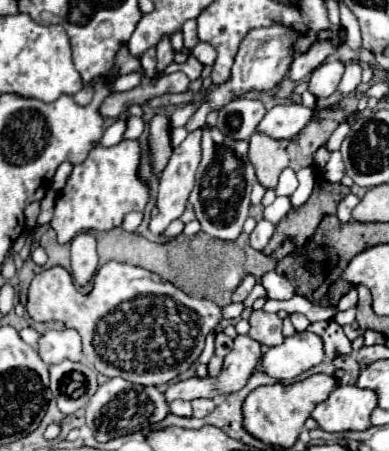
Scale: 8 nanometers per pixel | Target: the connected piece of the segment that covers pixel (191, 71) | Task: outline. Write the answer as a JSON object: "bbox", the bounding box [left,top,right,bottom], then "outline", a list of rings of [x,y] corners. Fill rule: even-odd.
{"bbox":[166,54,204,80],"outline":[[[190,54],[188,56],[188,62],[186,64],[170,64],[168,68],[166,68],[166,72],[170,74],[170,72],[176,72],[176,70],[182,70],[184,74],[188,74],[188,78],[190,80],[196,80],[196,78],[200,78],[202,76],[202,70],[204,70],[204,66]]]}

